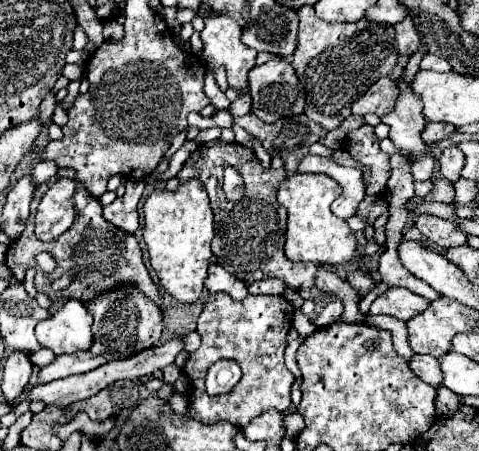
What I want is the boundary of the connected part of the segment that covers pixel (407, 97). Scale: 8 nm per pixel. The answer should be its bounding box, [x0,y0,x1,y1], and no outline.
[382,81,430,165]

